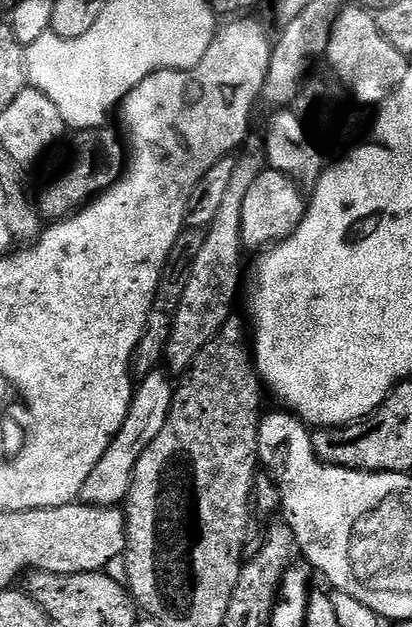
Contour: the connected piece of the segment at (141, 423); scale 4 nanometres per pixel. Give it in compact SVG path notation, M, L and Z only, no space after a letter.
M162 369L149 371L137 380L128 417L124 425L120 425L120 429L114 434L104 457L96 461L96 469L88 473L88 481L84 481L84 489L80 496L81 502L96 507L118 507L125 504L126 497L130 494L130 482L134 476L136 461L140 461L144 449L148 449L148 445L156 439L156 433L160 433L160 429L164 427L170 406L174 403L175 384L170 384L171 376L163 371Z

